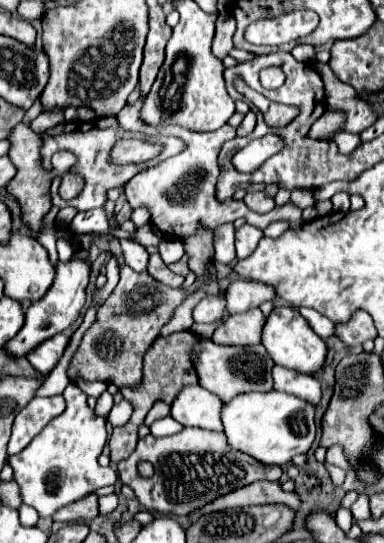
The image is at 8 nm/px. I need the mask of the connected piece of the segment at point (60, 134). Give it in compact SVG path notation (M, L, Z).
M106 117L106 119L94 119L94 121L68 121L68 123L60 123L54 129L44 131L42 135L42 147L40 147L40 161L44 171L52 171L52 155L58 151L70 151L76 157L76 165L70 167L70 173L82 175L84 177L84 189L78 197L74 197L72 201L62 201L58 197L58 185L60 185L60 177L52 179L50 185L50 197L52 197L52 205L56 207L76 207L78 211L88 211L88 209L96 209L102 207L106 201L106 191L112 187L122 187L126 181L130 181L136 175L136 169L110 169L110 151L114 147L114 141L118 139L126 139L126 137L140 137L136 133L128 133L124 129L120 129L120 125L116 123L116 117Z

